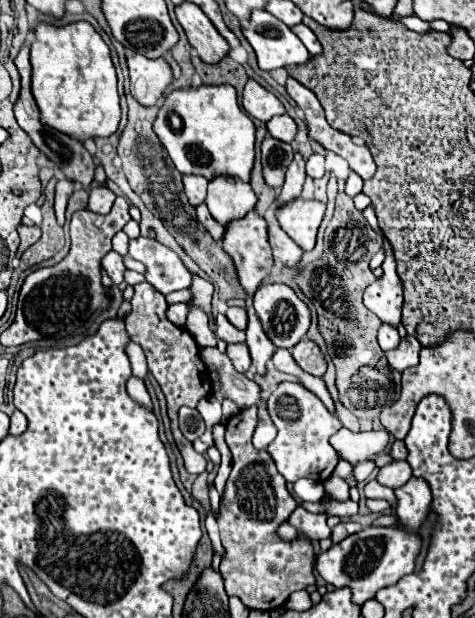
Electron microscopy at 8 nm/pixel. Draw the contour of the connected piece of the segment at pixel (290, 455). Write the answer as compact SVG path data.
M279 383L277 389L269 395L267 405L269 415L277 427L277 437L267 447L267 451L273 457L279 473L291 483L295 483L301 477L309 477L315 481L329 479L339 461L337 451L329 443L329 437L341 429L339 419L333 417L319 401L319 397L307 391L301 383Z

